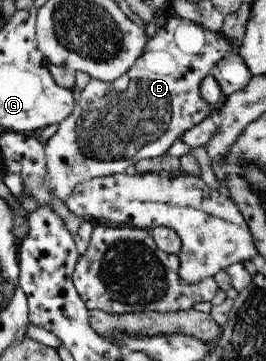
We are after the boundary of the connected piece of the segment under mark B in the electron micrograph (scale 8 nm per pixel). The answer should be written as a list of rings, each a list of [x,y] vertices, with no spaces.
[[[171,17],[167,18],[167,21],[156,29],[156,34],[148,40],[147,45],[145,45],[145,51],[143,55],[135,61],[135,65],[119,77],[115,79],[113,83],[103,83],[102,81],[97,81],[96,79],[91,79],[86,85],[85,89],[81,92],[81,98],[76,103],[71,115],[67,116],[67,119],[64,119],[59,123],[57,131],[52,137],[47,139],[44,142],[44,150],[47,159],[47,180],[51,184],[51,190],[53,194],[60,198],[61,200],[66,200],[69,197],[70,193],[73,193],[74,187],[81,182],[96,178],[103,177],[108,175],[113,175],[116,173],[123,173],[129,165],[133,165],[139,162],[141,159],[151,159],[154,157],[159,157],[165,155],[167,148],[178,139],[178,135],[181,132],[184,132],[186,129],[196,126],[204,117],[211,116],[214,117],[218,112],[218,105],[207,105],[201,98],[199,93],[200,81],[208,74],[211,70],[214,69],[215,63],[223,59],[228,54],[233,53],[233,49],[237,47],[235,43],[228,43],[219,31],[209,31],[204,29],[202,26],[189,19],[182,19],[181,17]]]

